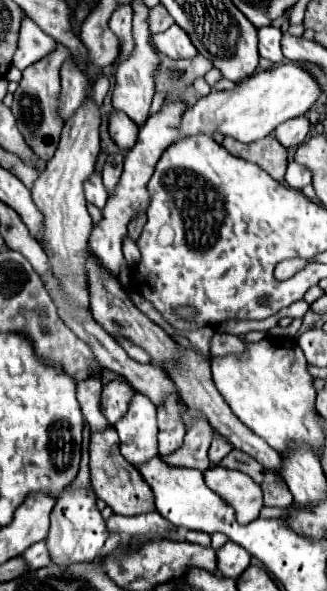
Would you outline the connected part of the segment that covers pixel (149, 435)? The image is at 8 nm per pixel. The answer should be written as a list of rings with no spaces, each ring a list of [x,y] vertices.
[[[135,393],[127,415],[115,425],[121,439],[121,455],[131,465],[147,463],[159,455],[157,449],[157,407],[141,393]]]

